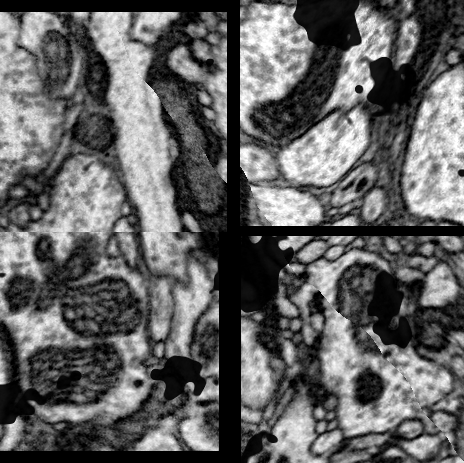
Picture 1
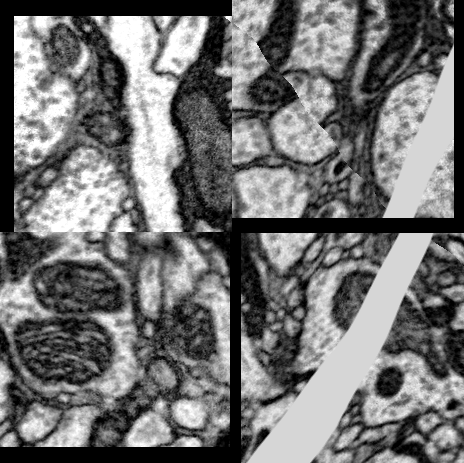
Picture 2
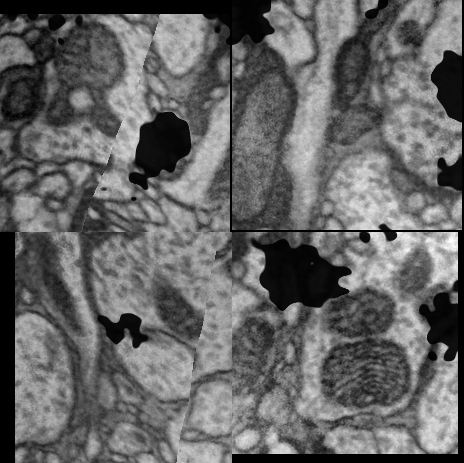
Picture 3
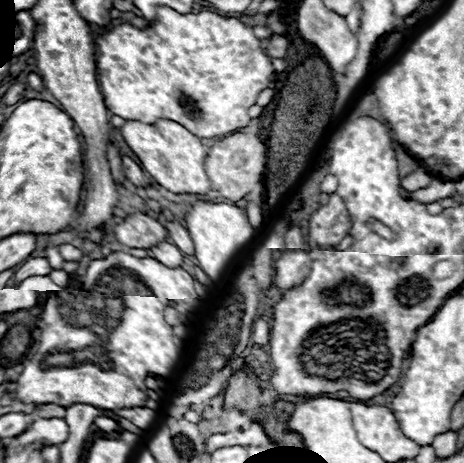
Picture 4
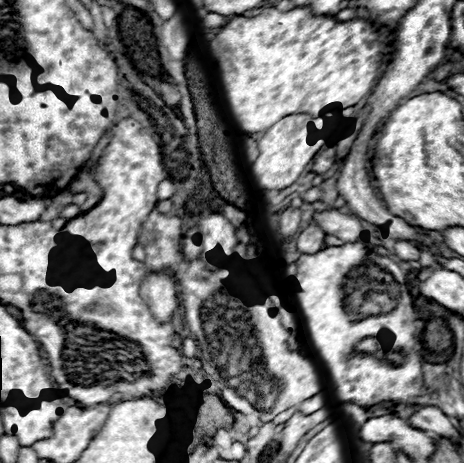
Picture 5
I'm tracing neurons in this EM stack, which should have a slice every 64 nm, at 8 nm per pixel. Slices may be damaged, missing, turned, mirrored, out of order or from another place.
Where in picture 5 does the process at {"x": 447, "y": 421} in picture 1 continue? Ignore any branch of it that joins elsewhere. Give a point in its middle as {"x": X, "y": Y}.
{"x": 429, "y": 418}

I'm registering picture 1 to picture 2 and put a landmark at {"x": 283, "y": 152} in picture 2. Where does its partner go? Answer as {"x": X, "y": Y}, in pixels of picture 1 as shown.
{"x": 292, "y": 180}

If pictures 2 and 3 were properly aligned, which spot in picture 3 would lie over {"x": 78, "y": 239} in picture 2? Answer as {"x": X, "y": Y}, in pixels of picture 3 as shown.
{"x": 356, "y": 267}

